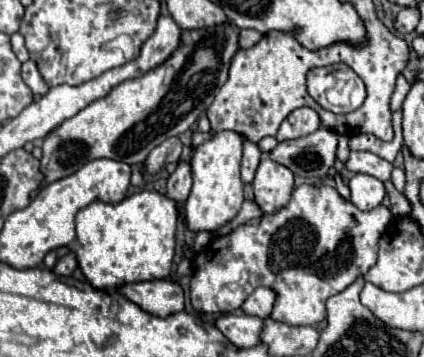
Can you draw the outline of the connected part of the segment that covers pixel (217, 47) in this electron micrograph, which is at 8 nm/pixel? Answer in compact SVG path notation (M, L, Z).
M224 22L224 24L202 28L202 30L182 30L180 46L172 52L172 56L166 62L162 62L160 66L156 66L154 70L148 70L138 78L120 82L104 98L94 100L76 116L72 116L70 120L60 124L56 130L52 130L46 136L42 146L44 156L42 156L40 170L46 176L46 184L74 174L84 164L98 158L110 158L110 160L126 162L130 166L142 164L154 146L158 146L170 136L178 136L186 132L200 118L200 114L206 112L206 108L212 104L216 90L228 80L230 62L238 52L238 32L240 30L232 22Z

